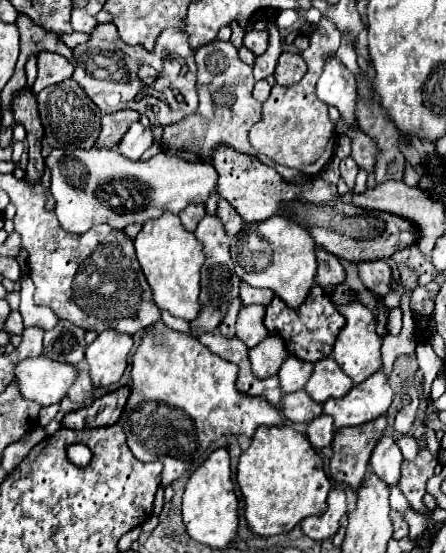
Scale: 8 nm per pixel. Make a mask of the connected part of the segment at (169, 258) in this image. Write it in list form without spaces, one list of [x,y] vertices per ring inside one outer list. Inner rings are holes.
[[[163,212],[159,220],[149,220],[139,236],[135,238],[135,250],[139,264],[143,268],[143,274],[153,290],[153,300],[161,310],[167,310],[171,316],[183,318],[183,320],[195,320],[199,316],[199,272],[205,262],[203,244],[195,238],[193,232],[187,232],[181,226],[181,220],[177,216],[171,216],[169,212]]]

